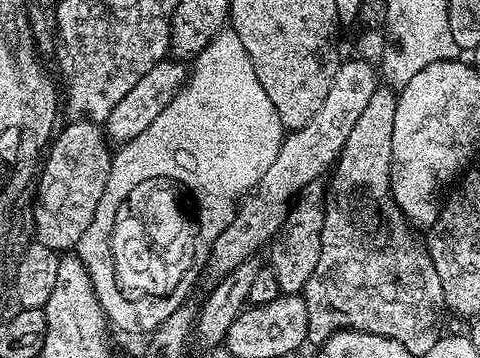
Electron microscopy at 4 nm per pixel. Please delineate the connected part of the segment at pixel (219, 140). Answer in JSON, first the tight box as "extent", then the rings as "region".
{"extent":[75,29,283,335],"region":[[[222,29],[217,32],[217,36],[207,44],[204,49],[192,60],[191,70],[187,75],[187,82],[177,96],[131,141],[120,144],[116,148],[111,173],[107,177],[107,185],[103,197],[99,197],[99,205],[95,209],[95,217],[91,225],[87,225],[87,233],[79,241],[75,249],[80,255],[83,265],[93,282],[95,293],[99,297],[99,305],[105,311],[105,318],[110,324],[113,323],[121,331],[126,331],[129,335],[141,335],[152,333],[159,324],[167,321],[175,309],[179,309],[183,295],[177,290],[192,277],[204,268],[210,251],[213,250],[213,242],[227,229],[227,225],[235,217],[237,204],[248,195],[249,190],[267,173],[267,168],[271,166],[271,161],[275,161],[275,156],[281,148],[283,138],[283,128],[279,121],[279,113],[275,113],[275,105],[271,105],[271,97],[267,97],[267,92],[263,90],[263,85],[259,85],[259,77],[255,77],[255,65],[251,65],[251,57],[247,57],[247,49],[243,49],[243,41],[239,41],[239,33],[232,29]]]}

